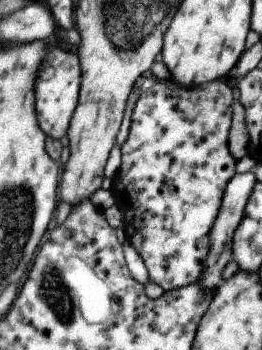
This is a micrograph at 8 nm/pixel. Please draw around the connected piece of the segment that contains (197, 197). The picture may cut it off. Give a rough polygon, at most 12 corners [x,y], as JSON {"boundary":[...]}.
{"boundary":[[220,80],[141,92],[111,192],[165,292],[236,174]]}

